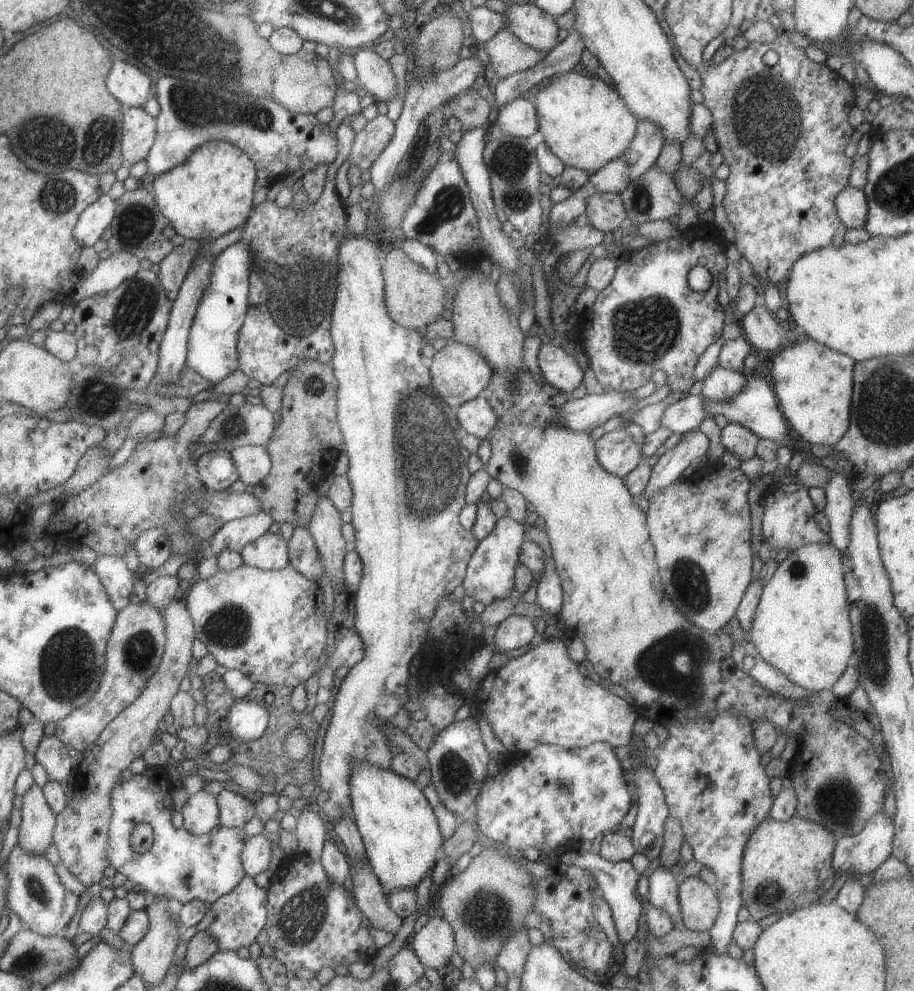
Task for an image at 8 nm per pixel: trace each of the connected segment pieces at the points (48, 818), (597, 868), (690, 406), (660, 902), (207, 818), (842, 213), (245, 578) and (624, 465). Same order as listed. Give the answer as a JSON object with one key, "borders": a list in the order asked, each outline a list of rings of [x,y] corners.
{"borders":[[[[32,784],[22,796],[21,822],[18,826],[19,848],[28,855],[43,855],[52,843],[55,815],[48,807],[42,788]]],[[[573,846],[573,849],[565,849],[559,854],[559,862],[561,867],[575,865],[576,867],[587,869],[592,873],[592,876],[596,880],[596,884],[602,892],[601,896],[609,905],[614,929],[619,940],[623,944],[629,942],[629,940],[635,936],[637,926],[639,926],[639,924],[637,924],[637,922],[639,922],[639,916],[643,914],[643,898],[635,889],[640,874],[629,864],[629,861],[612,863],[601,858],[601,855],[595,849],[583,851]]],[[[701,394],[688,395],[667,405],[660,426],[672,433],[683,434],[698,428],[699,422],[708,416],[706,398]]],[[[657,867],[648,877],[648,893],[645,900],[649,907],[661,909],[671,920],[681,921],[678,903],[678,883],[672,872],[666,868]]],[[[202,789],[193,793],[180,809],[183,824],[187,832],[204,835],[218,825],[218,806],[216,798]]],[[[847,185],[834,198],[837,218],[849,228],[860,229],[864,225],[868,209],[863,189]]],[[[242,564],[231,572],[218,570],[205,580],[198,579],[181,599],[189,611],[195,639],[207,647],[216,664],[240,670],[252,683],[293,689],[316,672],[317,659],[322,658],[325,648],[327,629],[321,593],[318,582],[307,580],[289,565],[279,570],[261,570]]],[[[615,429],[594,440],[595,456],[603,470],[623,478],[642,458],[641,449],[631,440],[625,429]]]]}

